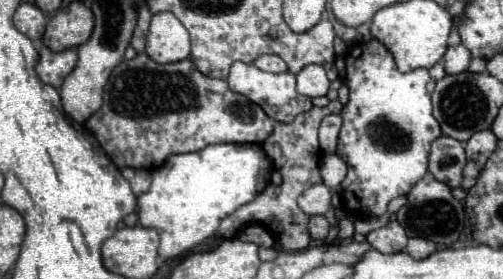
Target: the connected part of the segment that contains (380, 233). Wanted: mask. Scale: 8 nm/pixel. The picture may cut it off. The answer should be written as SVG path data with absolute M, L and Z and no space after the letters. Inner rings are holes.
M390 221L388 225L370 231L366 235L366 241L372 245L372 249L380 253L398 253L398 251L404 251L408 237L404 229L398 225L398 221Z

